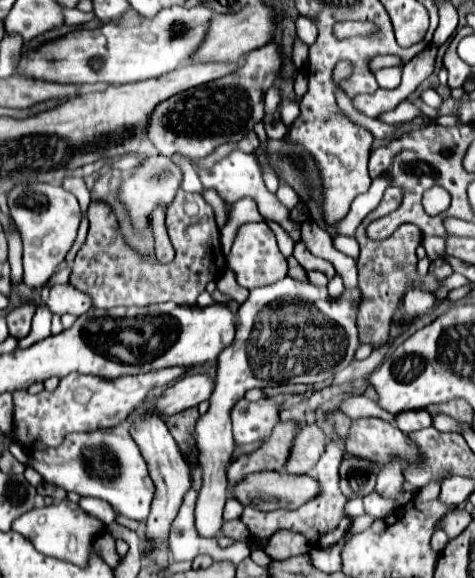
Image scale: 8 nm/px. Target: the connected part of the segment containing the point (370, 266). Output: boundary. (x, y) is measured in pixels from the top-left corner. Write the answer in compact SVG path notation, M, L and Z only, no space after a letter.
M381 204L363 220L363 224L357 228L357 242L361 244L361 256L359 256L359 286L363 292L361 310L359 310L359 340L371 342L375 346L381 346L389 338L391 322L395 312L401 306L401 300L405 298L405 292L415 286L415 282L421 282L421 290L435 292L439 288L439 278L433 274L421 276L417 272L417 254L415 248L421 244L423 236L417 226L399 226L389 238L385 240L369 240L365 234L365 228L381 218Z

